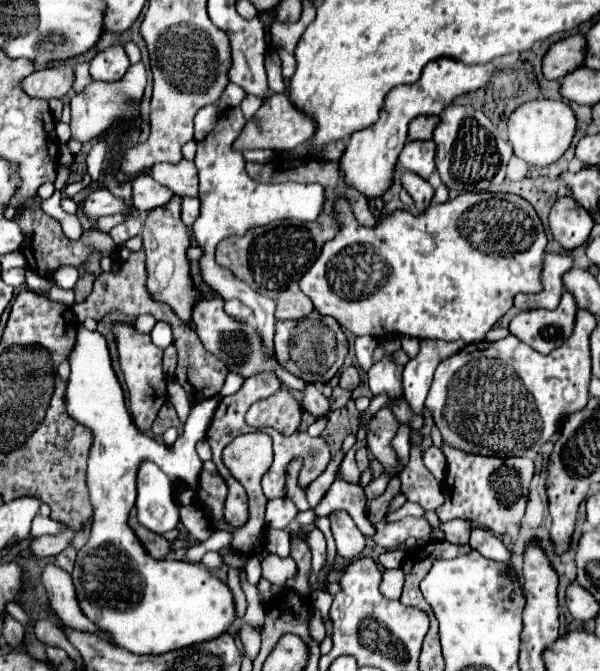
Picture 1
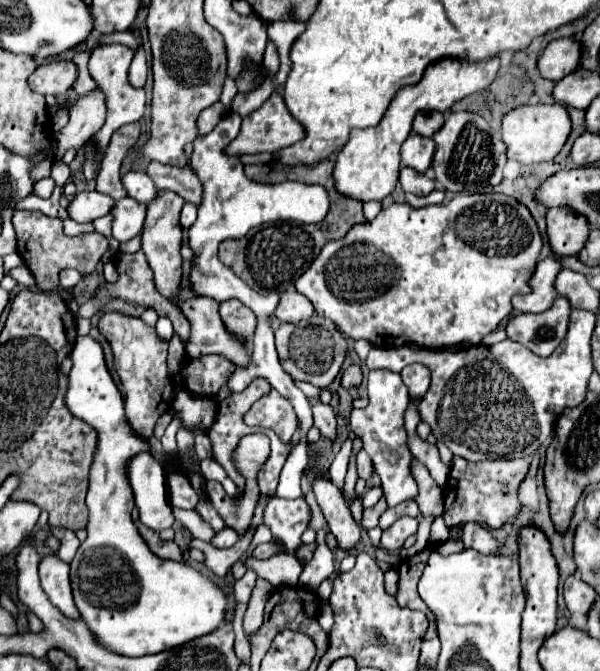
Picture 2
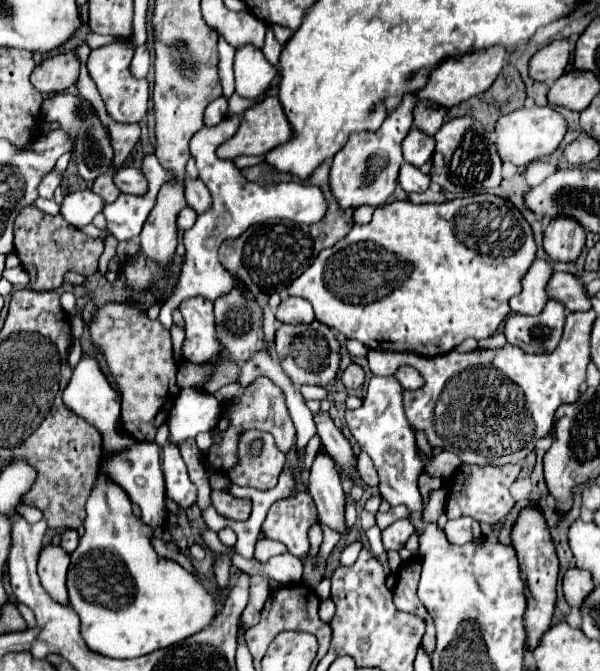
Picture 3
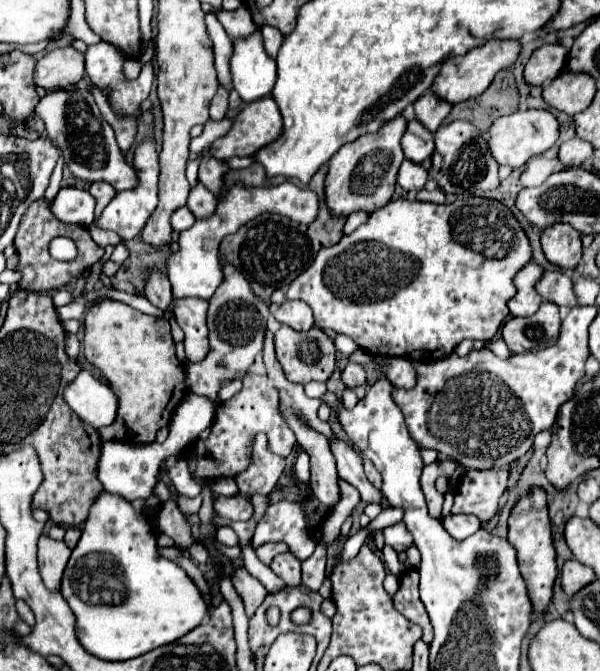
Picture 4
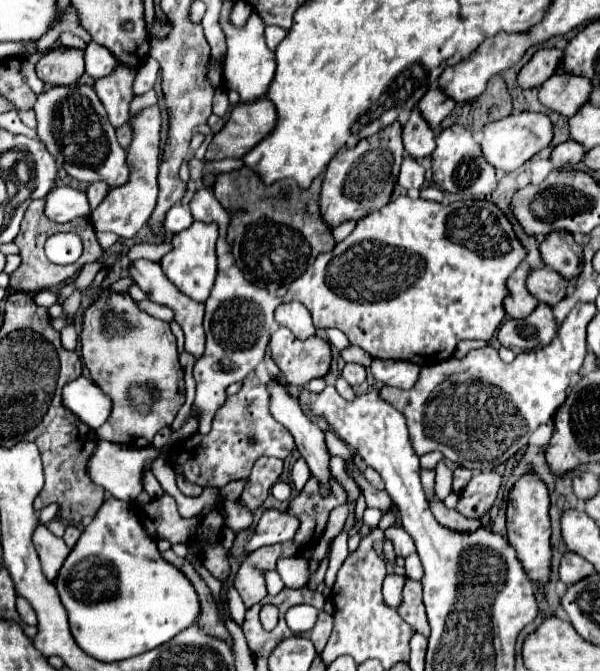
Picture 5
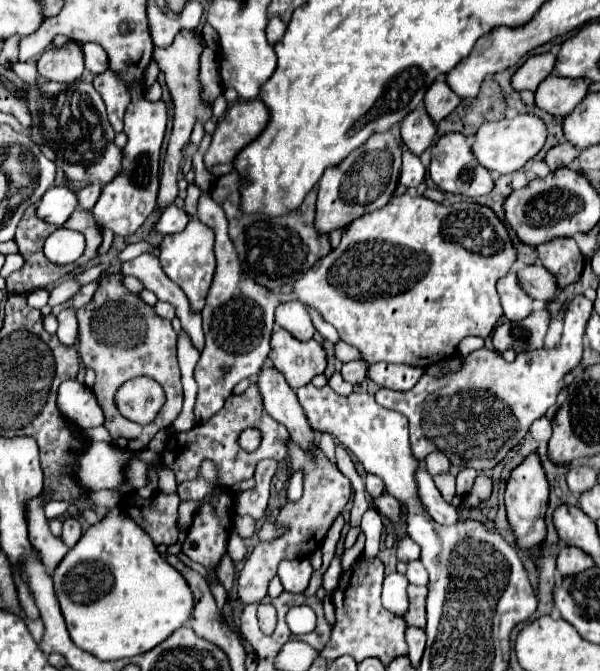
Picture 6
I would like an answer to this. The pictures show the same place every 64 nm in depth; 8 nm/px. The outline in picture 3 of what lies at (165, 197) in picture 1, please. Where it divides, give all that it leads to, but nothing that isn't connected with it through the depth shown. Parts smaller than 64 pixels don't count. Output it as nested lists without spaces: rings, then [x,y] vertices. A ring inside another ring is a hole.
[[[120,168],[116,174],[116,186],[124,192],[124,194],[136,194],[142,196],[148,192],[148,180],[144,178],[144,174],[136,168]]]

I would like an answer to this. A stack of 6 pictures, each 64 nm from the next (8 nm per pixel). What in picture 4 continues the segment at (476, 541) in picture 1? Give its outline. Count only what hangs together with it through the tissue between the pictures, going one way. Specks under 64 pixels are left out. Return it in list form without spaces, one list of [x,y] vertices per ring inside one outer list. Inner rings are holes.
[[[456,514],[456,516],[446,516],[442,520],[446,532],[454,538],[454,540],[466,540],[468,536],[472,536],[474,532],[478,532],[480,528],[480,520],[476,520],[476,516],[466,516],[466,514]]]

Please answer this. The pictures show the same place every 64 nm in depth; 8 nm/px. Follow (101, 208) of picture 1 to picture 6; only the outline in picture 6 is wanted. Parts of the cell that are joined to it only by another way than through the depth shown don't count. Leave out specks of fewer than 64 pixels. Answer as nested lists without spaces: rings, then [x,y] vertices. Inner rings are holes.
[[[52,186],[38,202],[38,216],[44,222],[62,226],[68,216],[78,208],[78,196],[68,186]]]

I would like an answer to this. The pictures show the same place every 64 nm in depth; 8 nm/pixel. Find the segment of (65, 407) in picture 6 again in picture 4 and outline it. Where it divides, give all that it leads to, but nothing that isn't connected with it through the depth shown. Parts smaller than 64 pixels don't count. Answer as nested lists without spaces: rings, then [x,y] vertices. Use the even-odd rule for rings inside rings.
[[[82,368],[74,382],[66,386],[64,400],[80,416],[80,420],[96,429],[110,426],[116,420],[116,394],[88,368]]]

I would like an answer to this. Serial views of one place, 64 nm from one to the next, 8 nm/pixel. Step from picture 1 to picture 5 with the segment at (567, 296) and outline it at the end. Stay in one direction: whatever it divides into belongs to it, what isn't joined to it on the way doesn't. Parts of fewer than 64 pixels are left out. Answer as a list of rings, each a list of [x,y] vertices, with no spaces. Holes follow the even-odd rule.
[[[538,304],[538,308],[522,320],[506,320],[498,332],[502,346],[510,348],[514,354],[540,350],[554,340],[558,332],[554,312],[548,304]]]

